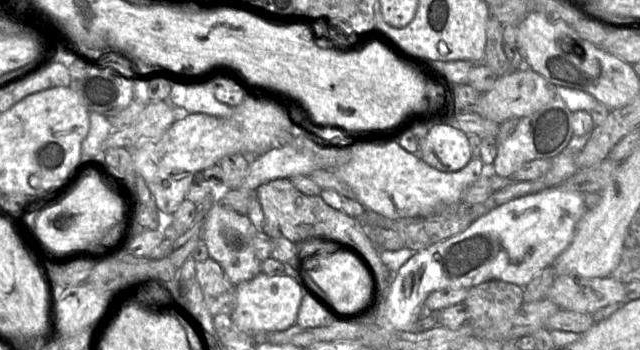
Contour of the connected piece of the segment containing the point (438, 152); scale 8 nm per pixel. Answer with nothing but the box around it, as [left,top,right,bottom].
[419,123,472,172]

